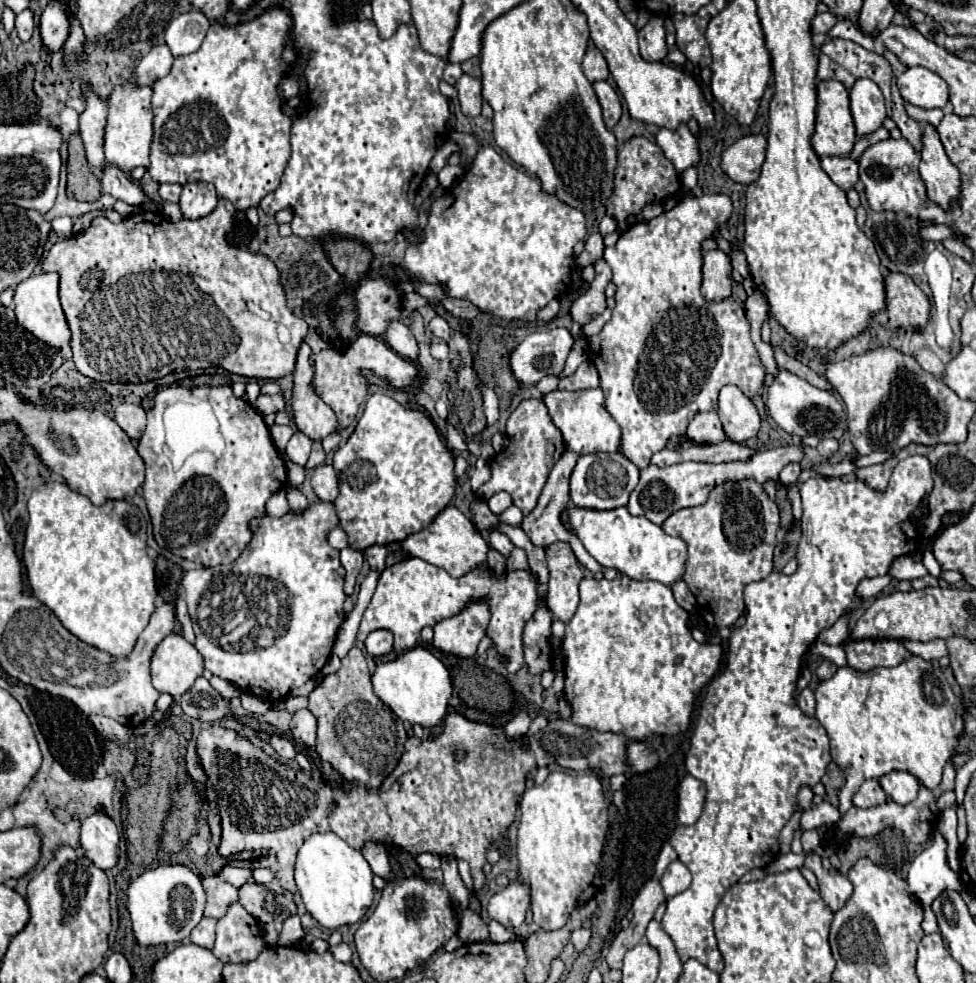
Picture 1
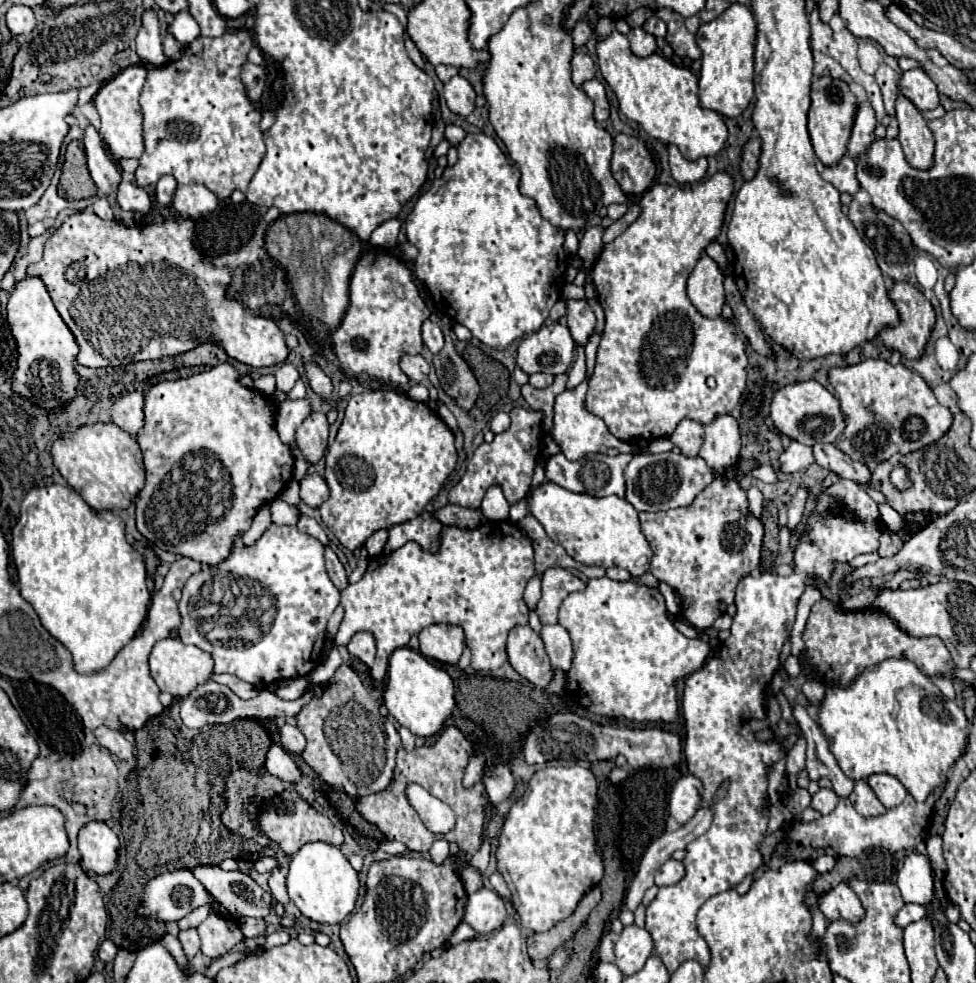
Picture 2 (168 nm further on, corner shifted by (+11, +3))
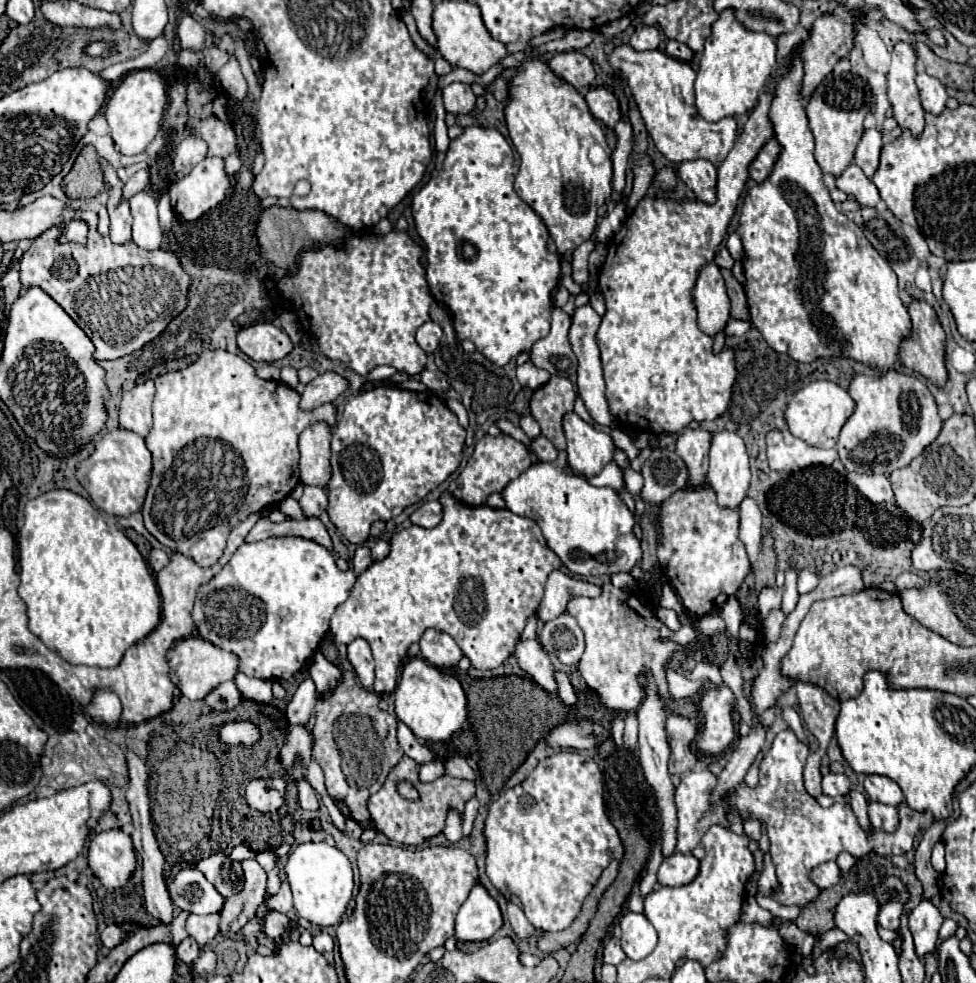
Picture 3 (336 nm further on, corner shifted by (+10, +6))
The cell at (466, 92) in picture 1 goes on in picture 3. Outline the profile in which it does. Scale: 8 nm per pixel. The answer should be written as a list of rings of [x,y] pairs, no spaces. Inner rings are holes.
[[[450,83],[442,91],[442,99],[444,99],[446,111],[454,113],[454,115],[470,113],[476,105],[476,95],[472,93],[470,85],[466,85],[466,83]]]

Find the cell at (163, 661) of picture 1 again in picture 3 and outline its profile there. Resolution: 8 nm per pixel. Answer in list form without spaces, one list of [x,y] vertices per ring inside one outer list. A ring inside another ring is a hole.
[[[186,637],[186,639],[176,641],[166,651],[166,661],[170,665],[172,683],[188,699],[204,699],[206,693],[210,693],[214,687],[218,687],[218,683],[232,679],[238,671],[236,655],[230,655],[228,651],[222,651],[222,649],[214,647],[212,643],[208,643],[204,639],[196,639],[196,637]]]

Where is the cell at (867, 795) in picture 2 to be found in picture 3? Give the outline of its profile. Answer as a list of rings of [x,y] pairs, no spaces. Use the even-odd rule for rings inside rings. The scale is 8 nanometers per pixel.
[[[868,801],[868,817],[874,829],[894,831],[894,827],[898,825],[898,809],[878,801]]]

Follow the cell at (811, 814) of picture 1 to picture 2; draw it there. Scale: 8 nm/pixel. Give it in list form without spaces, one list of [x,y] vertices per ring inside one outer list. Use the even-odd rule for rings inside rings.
[[[821,788],[821,790],[813,796],[811,806],[813,806],[815,810],[819,810],[821,814],[829,814],[829,812],[837,806],[837,800],[839,800],[839,796],[837,796],[833,790]]]

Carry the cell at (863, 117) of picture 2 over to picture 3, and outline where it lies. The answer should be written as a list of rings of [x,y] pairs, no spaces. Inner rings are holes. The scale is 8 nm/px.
[[[866,129],[862,133],[862,139],[858,141],[858,147],[856,147],[856,153],[854,153],[854,161],[868,177],[872,177],[876,167],[878,167],[880,149],[882,149],[880,131],[878,129]]]

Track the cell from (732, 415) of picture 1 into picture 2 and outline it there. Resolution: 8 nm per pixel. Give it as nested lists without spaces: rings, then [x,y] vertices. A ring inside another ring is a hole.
[[[717,416],[711,424],[705,426],[705,442],[701,448],[701,458],[709,468],[723,480],[741,480],[743,474],[737,474],[735,464],[739,462],[741,436],[739,424],[733,416]]]

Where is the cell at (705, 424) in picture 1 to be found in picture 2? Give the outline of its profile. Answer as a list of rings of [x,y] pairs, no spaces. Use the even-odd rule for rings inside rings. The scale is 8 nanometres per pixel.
[[[681,420],[669,440],[681,450],[681,454],[697,458],[703,444],[703,426],[693,420]]]

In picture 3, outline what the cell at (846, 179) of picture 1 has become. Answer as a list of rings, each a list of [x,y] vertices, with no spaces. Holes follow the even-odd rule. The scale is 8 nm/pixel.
[[[850,163],[844,173],[836,177],[836,187],[846,195],[854,195],[856,201],[866,207],[874,207],[880,201],[878,189],[856,163]]]

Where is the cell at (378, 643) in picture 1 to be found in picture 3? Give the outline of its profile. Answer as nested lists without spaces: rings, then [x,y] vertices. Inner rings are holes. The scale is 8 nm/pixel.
[[[354,639],[348,645],[348,659],[354,665],[354,671],[360,679],[360,683],[370,689],[374,683],[374,657],[370,651],[370,645],[364,639]]]

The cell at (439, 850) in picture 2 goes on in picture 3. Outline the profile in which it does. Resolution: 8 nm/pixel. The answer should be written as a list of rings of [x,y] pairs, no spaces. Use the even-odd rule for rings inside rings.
[[[448,811],[444,835],[446,835],[446,839],[450,843],[458,843],[460,841],[460,837],[462,837],[462,823],[460,823],[460,817],[458,817],[456,811]]]

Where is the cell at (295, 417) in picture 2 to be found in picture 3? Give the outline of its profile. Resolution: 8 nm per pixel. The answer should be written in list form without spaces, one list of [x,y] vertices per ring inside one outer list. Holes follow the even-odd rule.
[[[324,373],[318,375],[314,381],[310,381],[302,393],[300,409],[312,411],[324,403],[332,403],[344,389],[348,387],[346,379],[338,373]]]

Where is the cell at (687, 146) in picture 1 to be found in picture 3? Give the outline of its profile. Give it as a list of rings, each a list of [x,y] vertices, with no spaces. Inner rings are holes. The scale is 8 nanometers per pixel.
[[[706,159],[678,163],[678,177],[696,193],[704,203],[714,203],[714,185],[716,185],[716,167]]]

